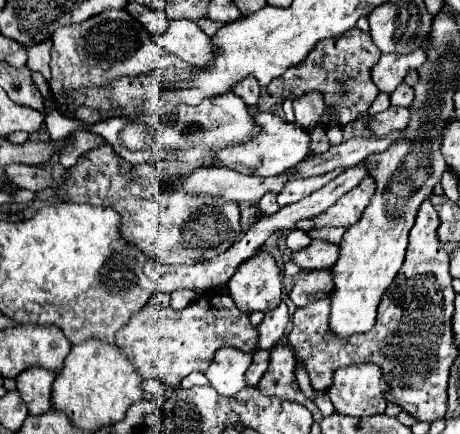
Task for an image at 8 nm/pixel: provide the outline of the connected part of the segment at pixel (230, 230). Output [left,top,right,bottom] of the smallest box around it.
[59,144,241,264]

